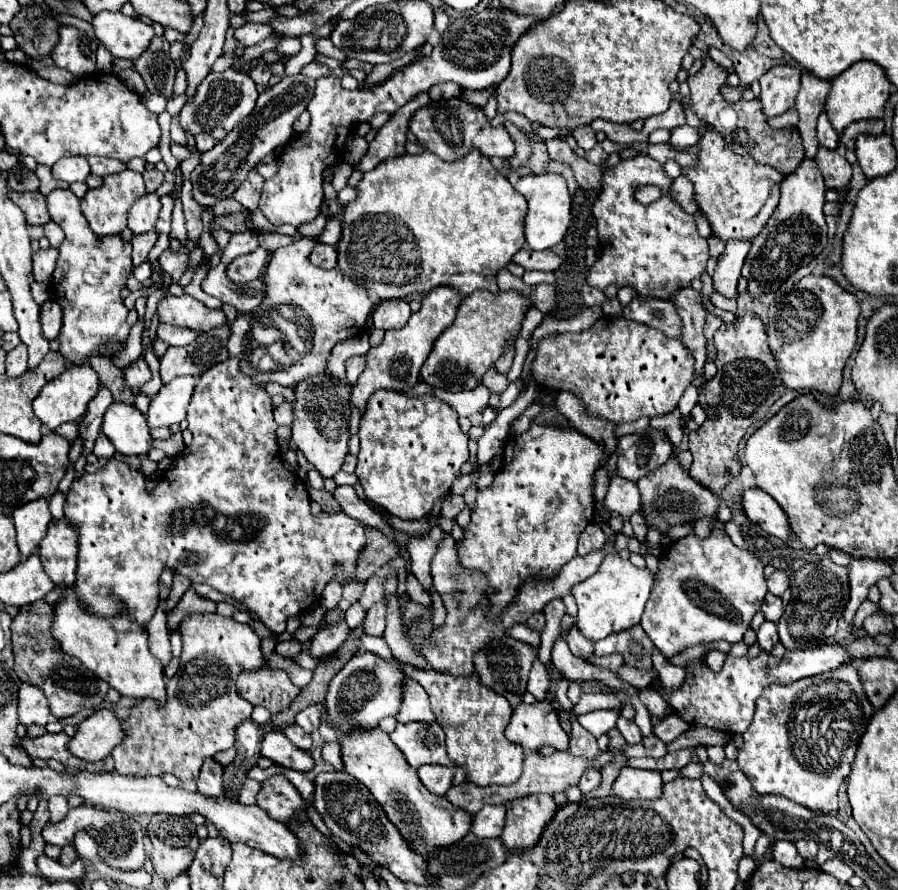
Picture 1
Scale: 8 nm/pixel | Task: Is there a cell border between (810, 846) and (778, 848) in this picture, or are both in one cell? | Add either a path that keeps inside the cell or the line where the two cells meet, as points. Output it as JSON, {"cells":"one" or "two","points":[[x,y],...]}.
{"cells":"two","points":[[794,842],[795,847],[799,852],[799,855],[801,855],[801,857],[806,862]]}

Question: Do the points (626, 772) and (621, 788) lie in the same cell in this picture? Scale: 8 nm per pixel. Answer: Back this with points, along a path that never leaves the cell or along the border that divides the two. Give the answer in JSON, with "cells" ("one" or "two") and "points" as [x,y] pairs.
{"cells":"one","points":[[623,780]]}

